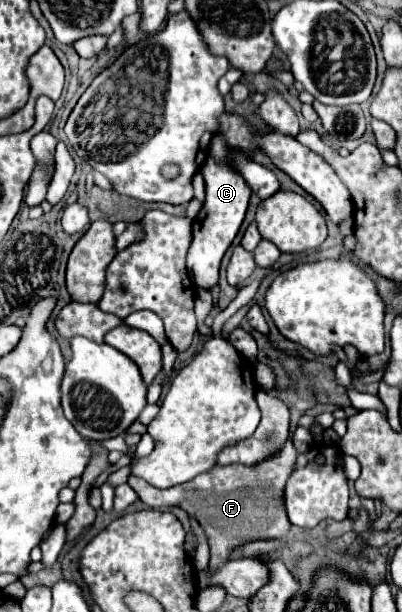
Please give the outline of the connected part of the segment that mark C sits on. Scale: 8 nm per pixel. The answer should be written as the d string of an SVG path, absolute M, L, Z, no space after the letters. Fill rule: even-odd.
M206 159L204 167L202 167L202 175L204 175L206 196L200 213L194 219L194 239L188 249L186 267L190 271L192 281L198 287L210 289L212 285L218 283L220 261L222 261L226 249L232 245L232 241L244 221L252 189L248 187L246 179L242 179L242 175L238 171L234 171L228 163L218 163L216 159Z

